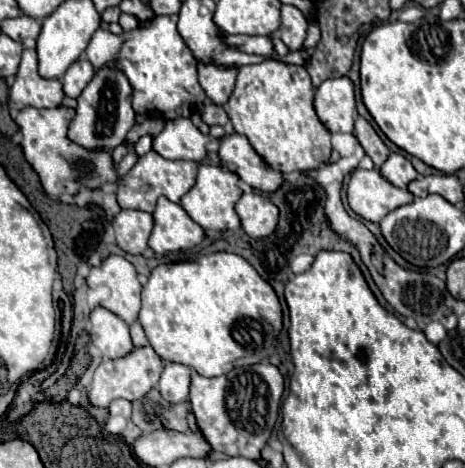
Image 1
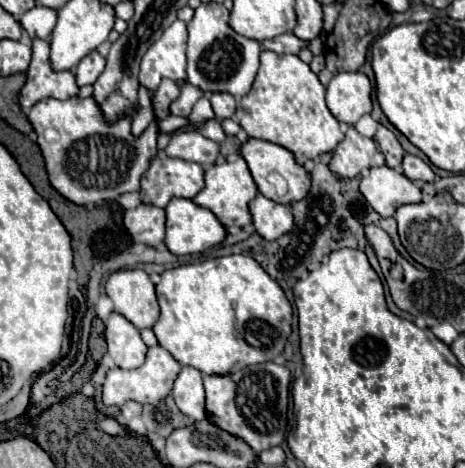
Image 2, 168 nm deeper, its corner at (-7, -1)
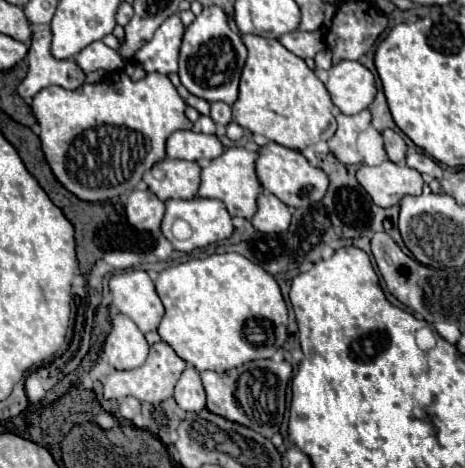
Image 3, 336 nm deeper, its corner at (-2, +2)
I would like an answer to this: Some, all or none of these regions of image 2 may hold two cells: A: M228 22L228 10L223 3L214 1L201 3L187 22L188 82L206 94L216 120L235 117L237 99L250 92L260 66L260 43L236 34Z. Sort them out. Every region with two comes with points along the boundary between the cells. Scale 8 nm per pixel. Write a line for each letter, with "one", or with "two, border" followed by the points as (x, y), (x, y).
A: two, border (206, 94), (212, 91), (225, 91), (237, 98)

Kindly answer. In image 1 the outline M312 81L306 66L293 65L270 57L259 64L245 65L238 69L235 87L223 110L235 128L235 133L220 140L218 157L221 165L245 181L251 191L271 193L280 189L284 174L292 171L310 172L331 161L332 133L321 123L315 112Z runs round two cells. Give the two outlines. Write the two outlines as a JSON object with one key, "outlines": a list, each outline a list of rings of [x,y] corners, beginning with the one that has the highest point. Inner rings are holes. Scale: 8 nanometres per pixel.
{"outlines":[[[[270,57],[259,64],[245,65],[238,69],[235,87],[223,110],[235,128],[235,132],[248,139],[256,153],[272,169],[289,174],[292,171],[310,172],[331,161],[332,133],[321,123],[315,112],[312,81],[306,66],[293,65]]],[[[239,133],[224,136],[220,140],[218,154],[221,165],[237,173],[251,191],[271,193],[283,186],[284,174],[267,165],[248,139]]]]}

